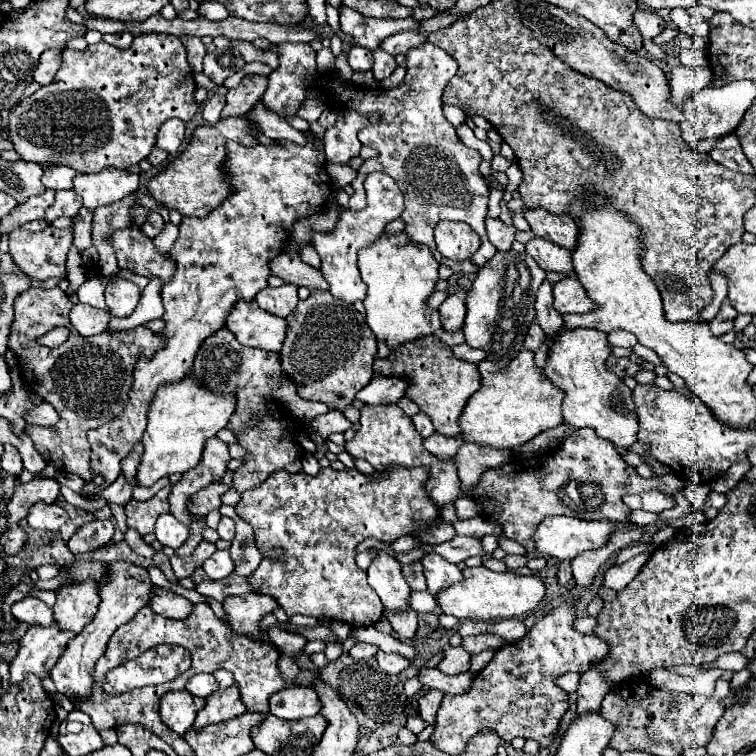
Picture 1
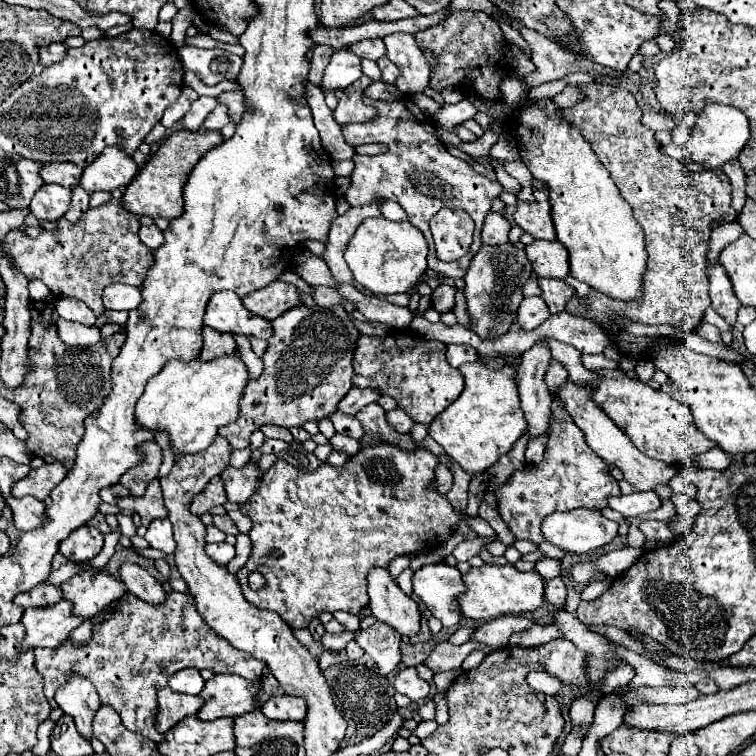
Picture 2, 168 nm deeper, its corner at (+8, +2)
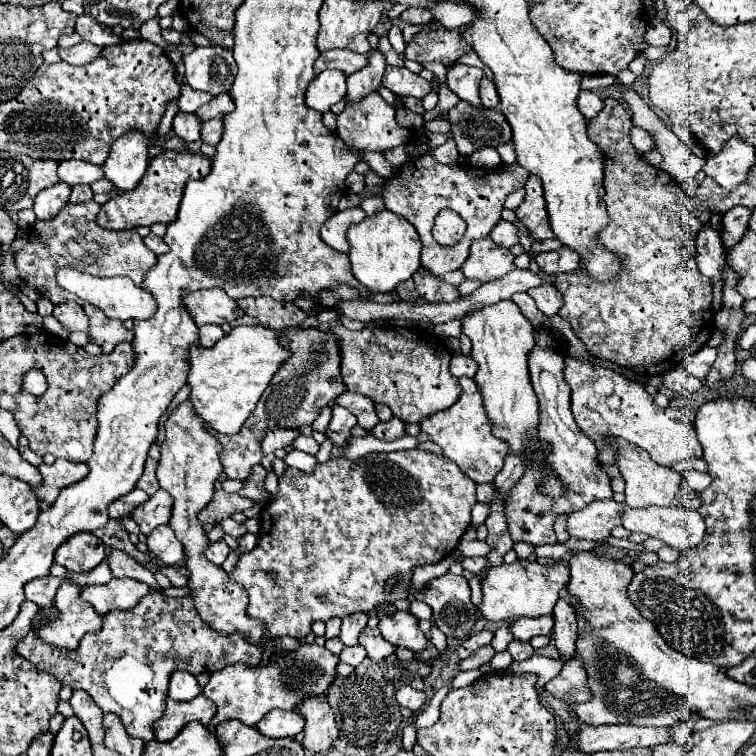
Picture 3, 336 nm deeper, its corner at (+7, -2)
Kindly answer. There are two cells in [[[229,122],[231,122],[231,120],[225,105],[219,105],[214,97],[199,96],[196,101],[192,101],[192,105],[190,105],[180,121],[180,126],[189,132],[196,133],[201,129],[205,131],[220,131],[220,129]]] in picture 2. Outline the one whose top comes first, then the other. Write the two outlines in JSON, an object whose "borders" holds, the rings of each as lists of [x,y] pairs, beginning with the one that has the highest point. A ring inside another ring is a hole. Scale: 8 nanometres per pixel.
{"borders":[[[[199,96],[196,101],[192,101],[189,109],[180,121],[181,128],[189,132],[196,133],[203,129],[202,124],[215,106],[218,105],[214,97]]],[[[218,104],[208,113],[202,127],[205,131],[220,131],[220,129],[229,122],[231,122],[231,120],[225,105]]]]}

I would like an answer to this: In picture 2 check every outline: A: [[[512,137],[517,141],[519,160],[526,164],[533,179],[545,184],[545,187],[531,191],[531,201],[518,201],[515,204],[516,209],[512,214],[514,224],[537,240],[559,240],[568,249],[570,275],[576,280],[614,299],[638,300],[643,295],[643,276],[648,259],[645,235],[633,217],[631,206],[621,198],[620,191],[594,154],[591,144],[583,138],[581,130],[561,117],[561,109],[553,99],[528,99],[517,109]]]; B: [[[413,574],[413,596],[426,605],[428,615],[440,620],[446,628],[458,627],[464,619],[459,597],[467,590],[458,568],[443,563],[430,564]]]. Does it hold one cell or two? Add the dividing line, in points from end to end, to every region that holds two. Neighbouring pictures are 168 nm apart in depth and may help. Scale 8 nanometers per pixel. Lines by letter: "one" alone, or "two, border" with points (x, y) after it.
A: two, border (545, 186), (551, 222), (557, 239)
B: one

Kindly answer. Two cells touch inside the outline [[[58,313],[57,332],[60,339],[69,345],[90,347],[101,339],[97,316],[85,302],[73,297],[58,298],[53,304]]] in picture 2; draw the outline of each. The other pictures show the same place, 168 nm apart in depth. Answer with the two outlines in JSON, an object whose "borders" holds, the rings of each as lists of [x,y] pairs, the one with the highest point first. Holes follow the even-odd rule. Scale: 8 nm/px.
{"borders":[[[[73,297],[58,298],[53,304],[58,316],[66,320],[74,321],[84,326],[97,325],[97,316],[92,313],[85,302]]],[[[58,318],[57,332],[60,339],[69,345],[90,347],[93,344],[97,344],[97,341],[101,339],[101,332],[97,325],[84,326],[74,321],[66,320],[64,318]]]]}

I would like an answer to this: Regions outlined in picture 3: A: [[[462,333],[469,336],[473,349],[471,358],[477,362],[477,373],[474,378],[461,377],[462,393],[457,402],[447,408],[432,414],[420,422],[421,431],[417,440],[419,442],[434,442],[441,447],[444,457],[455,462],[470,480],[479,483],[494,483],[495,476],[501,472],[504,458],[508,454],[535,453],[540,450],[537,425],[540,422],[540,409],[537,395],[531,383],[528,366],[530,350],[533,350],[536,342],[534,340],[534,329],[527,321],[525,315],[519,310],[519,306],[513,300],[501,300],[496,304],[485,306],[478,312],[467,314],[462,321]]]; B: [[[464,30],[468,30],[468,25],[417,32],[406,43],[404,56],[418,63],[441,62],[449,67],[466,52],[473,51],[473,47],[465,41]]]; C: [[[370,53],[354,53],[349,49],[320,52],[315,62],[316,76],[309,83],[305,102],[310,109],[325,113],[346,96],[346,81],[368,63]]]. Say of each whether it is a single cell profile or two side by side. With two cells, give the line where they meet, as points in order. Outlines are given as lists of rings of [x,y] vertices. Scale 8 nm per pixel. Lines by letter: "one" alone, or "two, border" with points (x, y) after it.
A: two, border (474, 378), (480, 391), (485, 416), (492, 426), (492, 433), (508, 446), (510, 453)
B: one
C: two, border (317, 74), (324, 67), (338, 68), (348, 74)

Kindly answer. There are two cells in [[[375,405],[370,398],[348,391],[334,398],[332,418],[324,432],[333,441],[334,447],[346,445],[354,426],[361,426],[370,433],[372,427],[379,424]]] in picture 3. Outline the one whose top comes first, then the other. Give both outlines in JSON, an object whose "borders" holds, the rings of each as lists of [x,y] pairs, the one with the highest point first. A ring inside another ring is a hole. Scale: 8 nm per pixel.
{"borders":[[[[343,392],[341,396],[334,398],[334,404],[343,406],[355,414],[358,426],[361,426],[368,433],[372,427],[380,422],[375,408],[376,403],[361,394]]],[[[334,404],[332,405],[332,418],[324,434],[333,441],[334,447],[345,446],[356,425],[358,423],[355,414],[343,406]]]]}

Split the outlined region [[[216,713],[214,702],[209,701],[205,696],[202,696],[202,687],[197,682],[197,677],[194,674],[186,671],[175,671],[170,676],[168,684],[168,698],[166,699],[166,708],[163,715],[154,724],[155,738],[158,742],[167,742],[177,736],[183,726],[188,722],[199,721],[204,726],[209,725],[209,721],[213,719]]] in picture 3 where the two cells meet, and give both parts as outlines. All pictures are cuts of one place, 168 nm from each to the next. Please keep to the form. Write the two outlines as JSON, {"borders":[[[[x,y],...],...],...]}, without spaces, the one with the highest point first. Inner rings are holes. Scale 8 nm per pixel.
{"borders":[[[[186,671],[172,673],[168,684],[168,697],[178,702],[185,702],[193,700],[199,694],[202,694],[202,687],[194,674]]],[[[202,694],[193,700],[178,702],[168,697],[163,715],[154,724],[155,738],[158,742],[167,742],[177,736],[188,722],[199,721],[204,726],[209,725],[216,713],[214,702]]]]}

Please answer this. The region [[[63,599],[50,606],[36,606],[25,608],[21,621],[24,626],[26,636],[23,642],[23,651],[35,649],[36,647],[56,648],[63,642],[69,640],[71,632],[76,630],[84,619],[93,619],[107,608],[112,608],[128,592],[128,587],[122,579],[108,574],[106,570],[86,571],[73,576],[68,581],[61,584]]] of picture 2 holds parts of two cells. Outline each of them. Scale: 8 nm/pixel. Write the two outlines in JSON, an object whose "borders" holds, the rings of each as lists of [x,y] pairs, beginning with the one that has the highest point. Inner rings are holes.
{"borders":[[[[106,570],[86,571],[61,584],[63,599],[72,602],[75,615],[93,619],[107,608],[112,608],[128,592],[122,579],[108,574]]],[[[61,599],[50,606],[25,608],[22,618],[26,636],[23,651],[36,647],[56,648],[69,640],[84,618],[75,615],[72,602]]]]}

